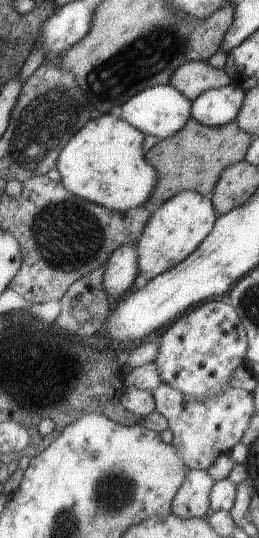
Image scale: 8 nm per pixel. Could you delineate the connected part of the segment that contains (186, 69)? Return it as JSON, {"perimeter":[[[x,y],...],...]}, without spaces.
{"perimeter":[[[191,61],[178,68],[171,84],[194,102],[204,92],[231,85],[233,80],[225,68],[214,68],[207,61]]]}

